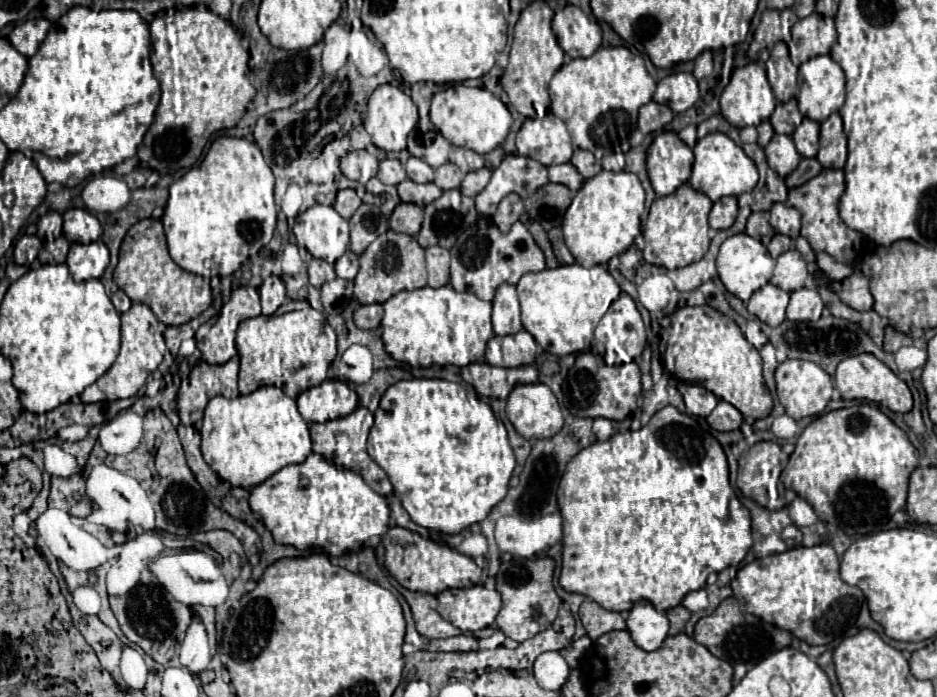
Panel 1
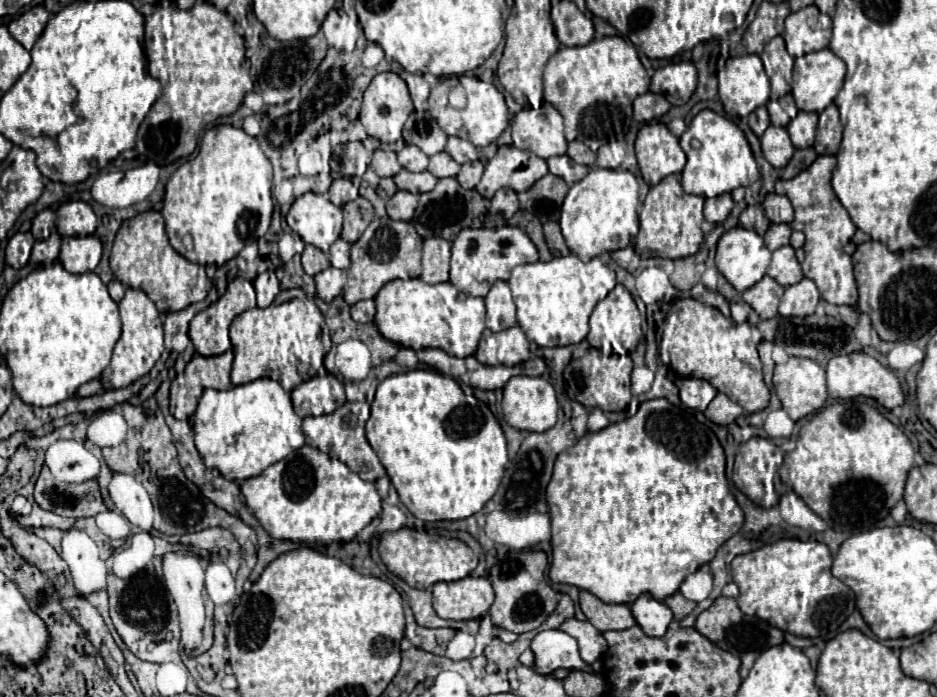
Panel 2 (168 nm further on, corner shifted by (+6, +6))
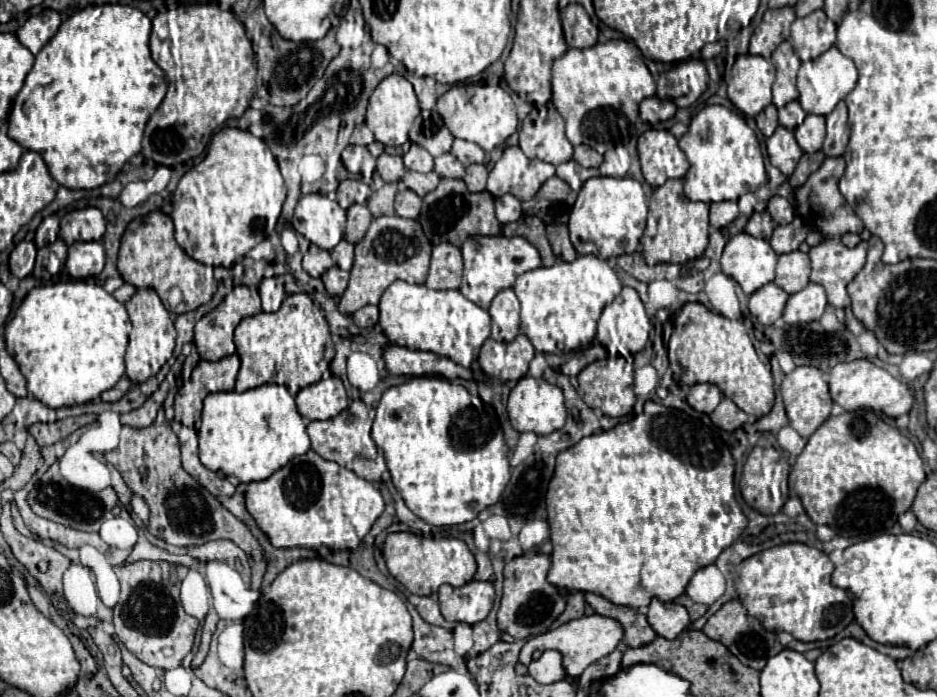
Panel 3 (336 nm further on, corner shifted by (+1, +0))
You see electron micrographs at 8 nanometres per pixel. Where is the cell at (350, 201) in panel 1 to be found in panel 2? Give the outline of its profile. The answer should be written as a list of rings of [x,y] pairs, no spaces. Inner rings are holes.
[[[336,178],[328,190],[328,198],[336,206],[344,206],[346,202],[355,200],[359,196],[359,190],[352,184],[350,178]]]

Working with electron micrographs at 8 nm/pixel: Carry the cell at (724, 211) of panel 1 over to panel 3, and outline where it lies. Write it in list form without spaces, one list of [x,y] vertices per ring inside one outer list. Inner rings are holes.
[[[717,202],[717,204],[711,204],[709,220],[711,220],[711,226],[723,228],[731,224],[737,218],[737,214],[739,214],[737,202]]]

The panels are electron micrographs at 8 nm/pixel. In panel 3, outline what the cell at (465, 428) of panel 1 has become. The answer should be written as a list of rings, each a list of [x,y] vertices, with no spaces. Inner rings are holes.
[[[417,376],[417,378],[411,378],[411,380],[403,382],[403,384],[399,384],[399,386],[387,388],[387,390],[383,392],[383,396],[381,396],[379,406],[377,406],[377,414],[375,414],[375,420],[373,420],[371,438],[373,438],[373,442],[377,444],[377,448],[383,452],[385,462],[387,462],[387,468],[389,468],[389,472],[391,472],[391,480],[393,480],[397,492],[401,494],[401,498],[405,500],[407,508],[409,508],[415,516],[419,516],[423,522],[433,524],[433,526],[453,526],[453,524],[463,524],[463,522],[469,522],[469,520],[477,518],[477,514],[479,514],[481,510],[485,510],[487,506],[493,506],[493,504],[501,498],[501,494],[503,494],[503,490],[505,490],[505,486],[507,486],[507,482],[509,482],[509,476],[511,476],[511,468],[509,468],[509,448],[507,448],[507,444],[505,444],[505,440],[503,440],[503,430],[501,430],[501,424],[499,424],[499,420],[497,420],[495,410],[493,410],[491,406],[484,404],[478,396],[469,394],[469,392],[465,390],[465,386],[453,384],[453,382],[449,382],[449,380],[445,378]]]

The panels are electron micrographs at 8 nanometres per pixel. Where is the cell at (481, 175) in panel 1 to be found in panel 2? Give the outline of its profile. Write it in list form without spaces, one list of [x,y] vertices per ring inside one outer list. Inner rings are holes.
[[[474,160],[474,162],[462,164],[462,170],[458,172],[456,178],[462,188],[476,188],[476,184],[482,178],[482,172],[484,172],[484,164],[480,160]]]

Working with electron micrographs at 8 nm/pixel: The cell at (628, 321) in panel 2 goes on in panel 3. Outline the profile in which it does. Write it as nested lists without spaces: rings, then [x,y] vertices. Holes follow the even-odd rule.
[[[623,288],[621,294],[603,308],[597,326],[597,342],[605,350],[627,350],[635,356],[647,344],[649,330],[651,322],[639,294],[633,288]]]

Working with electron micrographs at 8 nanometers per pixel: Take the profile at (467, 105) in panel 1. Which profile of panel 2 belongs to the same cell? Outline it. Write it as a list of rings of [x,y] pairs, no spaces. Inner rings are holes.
[[[474,76],[444,78],[438,86],[432,88],[428,102],[430,102],[430,114],[436,118],[436,122],[440,124],[440,128],[448,136],[468,138],[478,148],[492,144],[510,124],[508,122],[508,106],[504,102],[502,92],[498,92],[498,88],[494,84],[486,84]],[[458,84],[464,88],[464,94],[466,94],[466,106],[464,108],[454,108],[454,106],[450,106],[450,100],[448,100],[450,90],[456,88]]]

